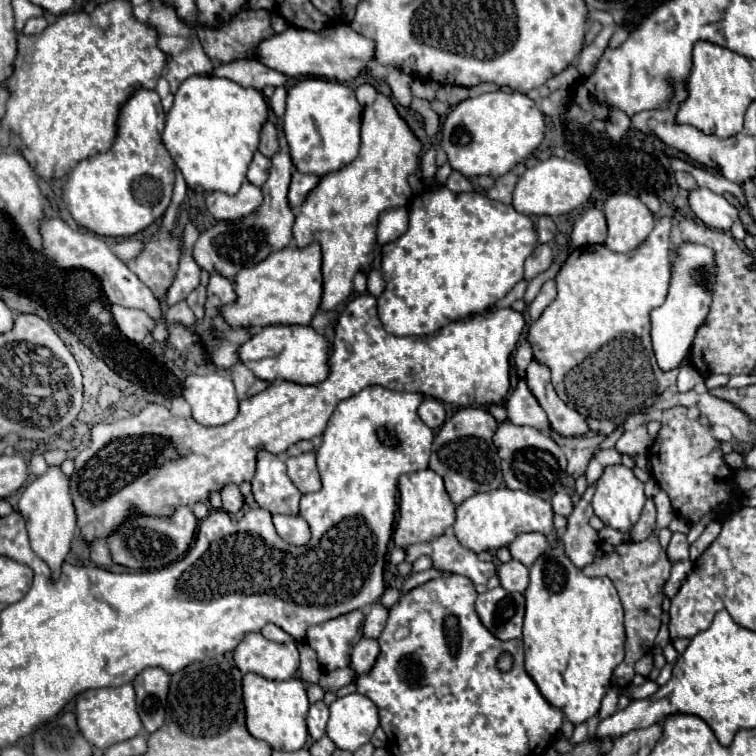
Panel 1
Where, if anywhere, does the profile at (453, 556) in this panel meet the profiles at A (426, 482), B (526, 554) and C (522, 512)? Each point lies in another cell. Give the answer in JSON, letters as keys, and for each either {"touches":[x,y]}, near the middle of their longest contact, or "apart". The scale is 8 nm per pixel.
{"A":{"touches":[427,540]},"B":"apart","C":{"touches":[461,544]}}

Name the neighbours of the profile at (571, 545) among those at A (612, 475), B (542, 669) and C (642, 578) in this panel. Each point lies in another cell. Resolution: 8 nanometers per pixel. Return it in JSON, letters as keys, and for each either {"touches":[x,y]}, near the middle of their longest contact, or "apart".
{"A":{"touches":[591,499]},"B":{"touches":[567,555]},"C":{"touches":[592,560]}}

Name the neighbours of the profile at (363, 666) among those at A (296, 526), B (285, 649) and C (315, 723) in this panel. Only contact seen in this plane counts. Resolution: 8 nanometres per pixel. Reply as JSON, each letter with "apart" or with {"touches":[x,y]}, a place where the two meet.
{"A":"apart","B":"apart","C":"apart"}

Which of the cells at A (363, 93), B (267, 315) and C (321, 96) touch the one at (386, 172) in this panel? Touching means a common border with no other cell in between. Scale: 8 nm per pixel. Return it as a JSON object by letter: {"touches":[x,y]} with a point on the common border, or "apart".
{"A":{"touches":[372,102]},"B":{"touches":[320,266]},"C":{"touches":[358,150]}}

